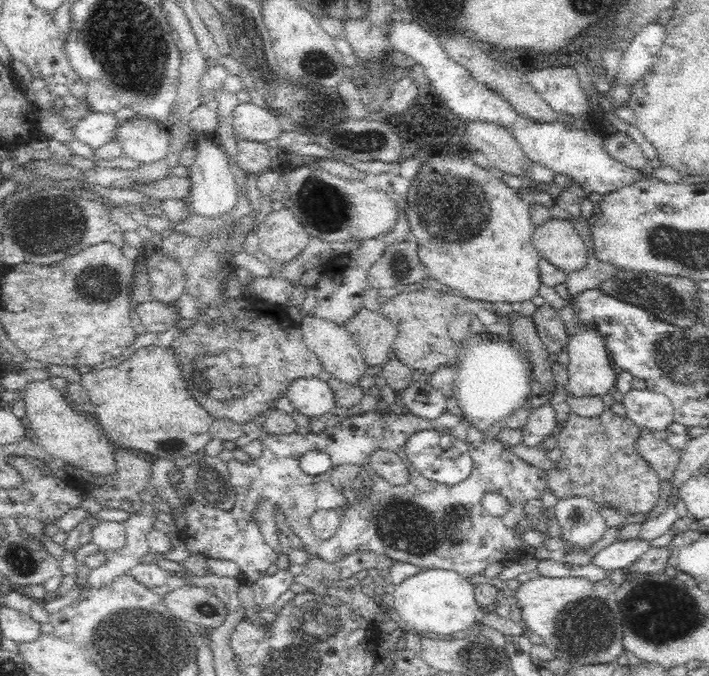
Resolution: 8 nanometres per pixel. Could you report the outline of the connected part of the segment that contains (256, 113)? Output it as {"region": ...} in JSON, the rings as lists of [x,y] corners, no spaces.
{"region":[[[250,101],[238,103],[233,110],[232,129],[236,140],[242,139],[263,143],[278,138],[283,132],[276,115]]]}

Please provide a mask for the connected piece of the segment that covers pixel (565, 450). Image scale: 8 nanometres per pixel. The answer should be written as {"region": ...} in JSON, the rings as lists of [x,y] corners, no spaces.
{"region":[[[609,408],[596,418],[582,417],[572,410],[560,427],[557,447],[563,456],[556,468],[548,471],[546,483],[554,496],[558,499],[586,497],[597,506],[607,503],[625,514],[646,514],[656,506],[661,481],[636,453],[636,440],[642,436],[642,429],[630,418],[614,414]]]}

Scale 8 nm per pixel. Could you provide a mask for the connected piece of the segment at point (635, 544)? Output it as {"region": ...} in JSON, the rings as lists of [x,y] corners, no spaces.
{"region":[[[640,538],[634,540],[615,541],[607,548],[600,550],[594,556],[592,563],[604,570],[613,571],[616,569],[627,569],[638,556],[642,556],[651,548],[650,542]]]}

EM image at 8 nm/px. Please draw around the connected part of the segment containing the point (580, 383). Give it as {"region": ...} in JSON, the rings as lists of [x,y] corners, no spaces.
{"region":[[[580,328],[569,338],[569,364],[567,366],[568,385],[566,394],[570,398],[602,397],[612,393],[616,385],[617,369],[613,366],[604,337],[594,329]]]}

